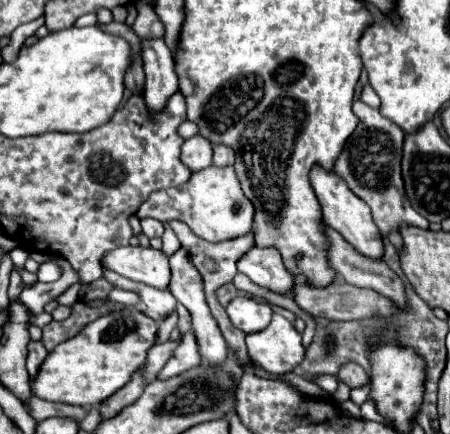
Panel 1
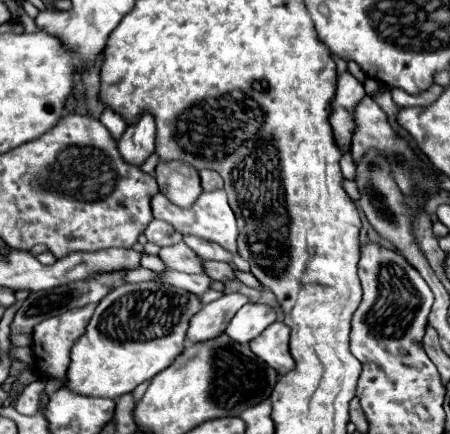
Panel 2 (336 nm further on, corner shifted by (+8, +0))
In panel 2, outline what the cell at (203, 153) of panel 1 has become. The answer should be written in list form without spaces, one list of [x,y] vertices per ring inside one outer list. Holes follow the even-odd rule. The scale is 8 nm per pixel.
[[[158,162],[156,174],[158,190],[176,206],[190,208],[196,202],[196,196],[202,194],[200,176],[190,164],[174,162]]]

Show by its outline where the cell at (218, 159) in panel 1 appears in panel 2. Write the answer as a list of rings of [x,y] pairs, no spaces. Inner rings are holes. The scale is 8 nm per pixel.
[[[202,170],[202,172],[200,172],[200,178],[202,178],[202,188],[204,188],[204,192],[212,192],[212,190],[220,190],[220,188],[222,188],[222,178],[220,178],[218,172]]]

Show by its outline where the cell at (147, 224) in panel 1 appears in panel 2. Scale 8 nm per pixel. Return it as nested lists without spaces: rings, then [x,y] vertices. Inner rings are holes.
[[[152,220],[144,234],[148,242],[154,242],[158,246],[172,246],[182,240],[182,234],[178,234],[168,222],[162,222],[162,220]]]

